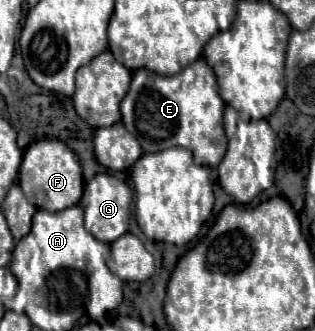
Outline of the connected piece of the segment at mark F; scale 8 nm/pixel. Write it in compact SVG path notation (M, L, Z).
M39 140L25 150L21 168L19 168L19 186L23 188L29 202L47 212L59 212L69 206L75 206L83 190L81 164L63 142L57 140Z

